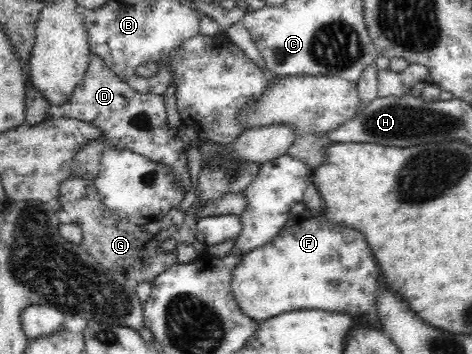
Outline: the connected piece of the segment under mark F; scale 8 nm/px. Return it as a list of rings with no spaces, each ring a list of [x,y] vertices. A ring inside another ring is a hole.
[[[325,208],[307,210],[305,209],[300,215],[289,218],[289,221],[282,227],[282,230],[268,243],[265,243],[262,247],[257,247],[252,251],[249,251],[238,264],[238,267],[233,271],[233,278],[231,279],[231,285],[234,299],[241,310],[249,315],[250,318],[264,321],[284,312],[296,311],[296,310],[309,310],[317,309],[322,311],[331,312],[346,312],[350,315],[356,316],[362,314],[374,304],[374,297],[377,293],[377,287],[379,286],[380,271],[378,269],[378,262],[374,258],[372,248],[370,244],[366,242],[366,237],[356,228],[349,227],[344,224],[334,224],[328,216],[325,214]]]

